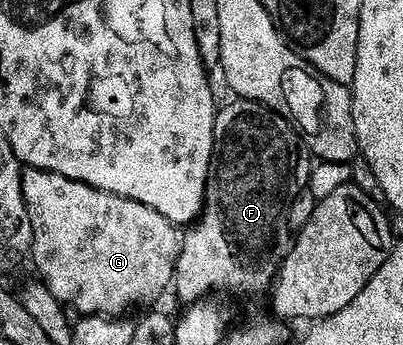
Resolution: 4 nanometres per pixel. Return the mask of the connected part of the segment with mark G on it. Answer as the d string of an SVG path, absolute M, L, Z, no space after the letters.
M26 170L21 176L21 188L33 226L31 263L41 274L38 275L40 282L51 289L66 308L74 307L81 317L121 317L132 307L149 303L165 290L170 290L177 270L179 231L171 221L167 221L167 217L163 217L163 213L147 205L139 205L139 201L100 191L50 171Z

